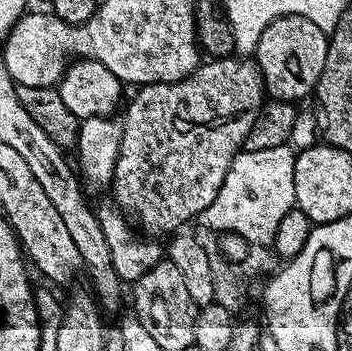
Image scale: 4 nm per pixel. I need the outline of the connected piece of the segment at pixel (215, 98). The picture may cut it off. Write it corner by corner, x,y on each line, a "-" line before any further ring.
231,56
203,61
187,78
148,84
137,93
126,110
126,118
121,119
122,139
114,169
113,201
147,235
170,236
185,227
182,226
185,222
193,218
195,221
204,208
216,200
216,192
220,192
220,184
224,184
232,160
243,149
243,142
263,109
266,87
262,85
257,61
246,56

